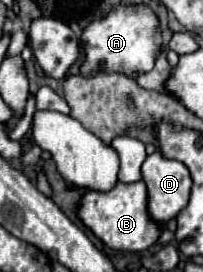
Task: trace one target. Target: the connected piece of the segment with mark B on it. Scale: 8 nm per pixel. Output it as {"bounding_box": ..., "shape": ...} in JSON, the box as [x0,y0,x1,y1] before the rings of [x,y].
{"bounding_box":[76,181,162,251],"shape":[[[144,181],[136,183],[116,183],[114,189],[106,193],[86,191],[80,197],[76,207],[80,221],[110,249],[116,251],[146,251],[156,243],[162,227],[148,217],[146,209],[146,185]]]}

